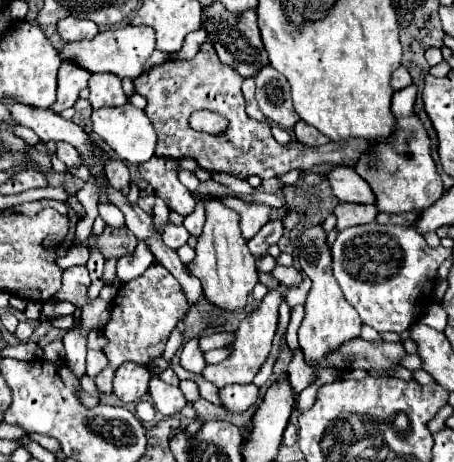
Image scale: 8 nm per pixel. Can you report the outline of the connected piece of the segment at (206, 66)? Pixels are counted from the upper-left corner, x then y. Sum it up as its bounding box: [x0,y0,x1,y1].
[134,43,366,179]

